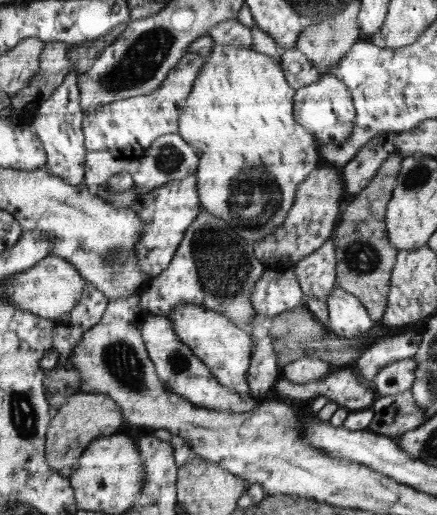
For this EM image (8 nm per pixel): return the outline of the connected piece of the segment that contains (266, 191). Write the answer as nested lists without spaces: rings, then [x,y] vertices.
[[[236,44],[228,45],[214,45],[210,55],[205,58],[205,66],[199,72],[199,75],[194,81],[192,92],[181,106],[180,118],[178,121],[178,134],[184,137],[184,140],[194,148],[194,151],[199,156],[199,163],[197,164],[196,176],[198,179],[199,203],[202,208],[207,210],[210,214],[221,218],[227,222],[232,230],[238,232],[241,237],[255,248],[255,244],[259,240],[264,240],[267,236],[275,233],[275,230],[285,222],[286,215],[290,208],[292,208],[296,190],[308,174],[320,165],[320,156],[318,152],[318,140],[308,132],[293,115],[293,96],[295,90],[286,80],[281,63],[276,61],[274,57],[260,54],[251,48],[238,47]]]

